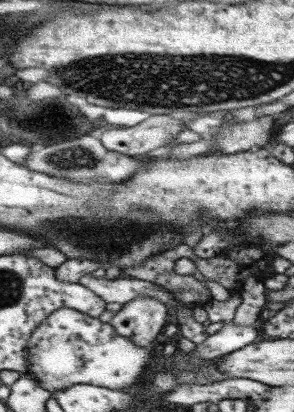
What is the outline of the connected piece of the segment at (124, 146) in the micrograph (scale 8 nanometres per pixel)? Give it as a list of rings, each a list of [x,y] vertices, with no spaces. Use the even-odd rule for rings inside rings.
[[[153,115],[148,119],[145,119],[145,121],[128,128],[113,128],[106,126],[105,128],[100,128],[96,134],[99,141],[101,141],[109,151],[140,158],[141,155],[144,155],[148,151],[165,146],[169,141],[176,138],[182,129],[187,128],[186,125],[181,125],[181,121],[190,117],[193,116],[169,117],[169,115]]]

